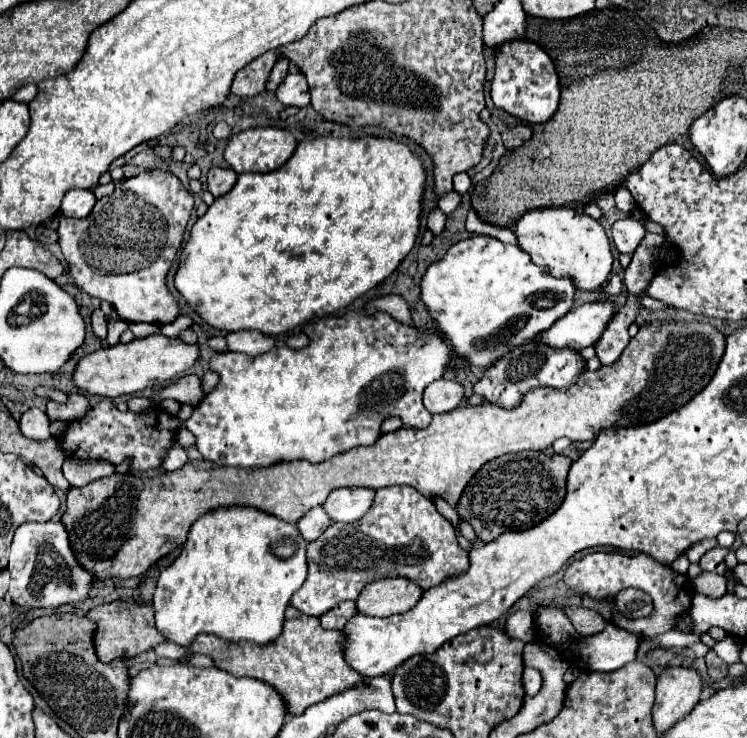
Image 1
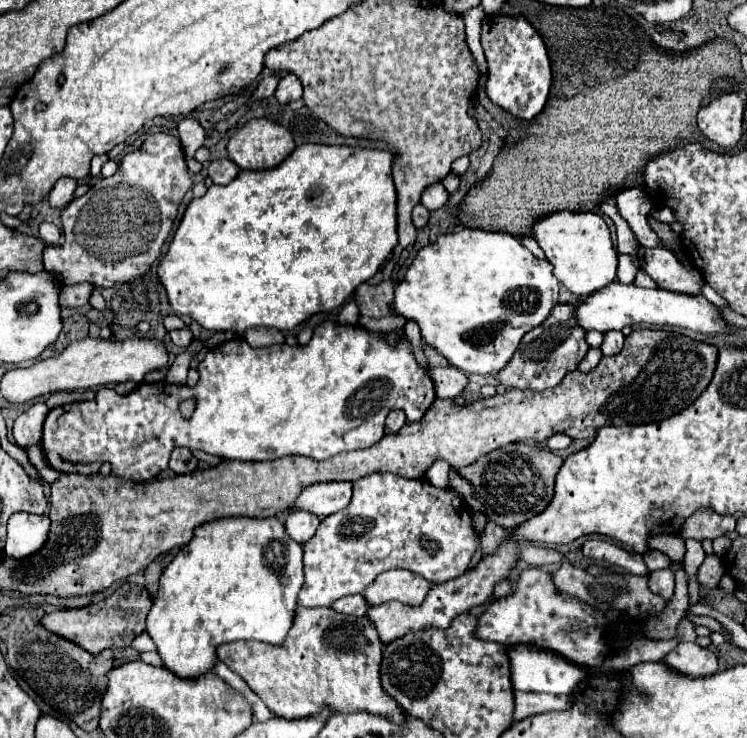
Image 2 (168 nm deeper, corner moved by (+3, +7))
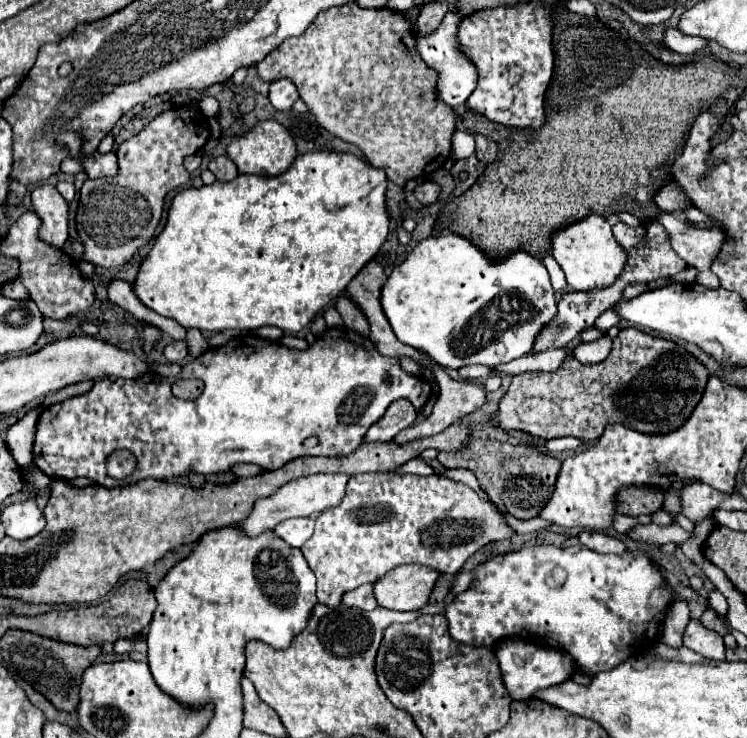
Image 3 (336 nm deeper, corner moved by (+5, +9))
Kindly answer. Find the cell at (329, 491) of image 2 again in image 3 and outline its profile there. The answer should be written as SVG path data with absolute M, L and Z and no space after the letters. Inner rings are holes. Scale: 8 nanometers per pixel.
M328 473L308 475L308 477L302 477L302 479L296 479L296 481L290 481L284 487L280 487L274 495L256 501L248 519L236 523L236 529L240 529L248 537L256 537L264 531L274 529L284 519L316 517L316 515L320 515L320 511L324 511L328 507L334 507L342 501L344 491L346 491L346 483L348 483L348 475L328 475Z

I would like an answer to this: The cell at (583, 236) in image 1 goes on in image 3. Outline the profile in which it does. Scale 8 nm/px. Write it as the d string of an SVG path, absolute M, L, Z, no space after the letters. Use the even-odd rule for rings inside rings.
M590 215L552 235L552 255L566 273L566 281L574 291L592 291L610 287L626 267L626 249L612 235L610 223L600 215Z

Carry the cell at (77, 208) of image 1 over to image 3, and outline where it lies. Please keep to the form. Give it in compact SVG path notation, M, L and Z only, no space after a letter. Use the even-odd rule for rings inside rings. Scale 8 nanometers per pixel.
M50 183L38 185L32 191L32 207L42 219L40 237L54 245L62 247L68 241L68 203Z

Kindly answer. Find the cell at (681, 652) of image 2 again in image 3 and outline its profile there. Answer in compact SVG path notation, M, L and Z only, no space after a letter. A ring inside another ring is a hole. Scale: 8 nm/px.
M690 619L686 625L686 633L684 633L684 645L708 659L714 661L722 661L726 647L722 641L722 635L718 635L712 629L706 629L700 619Z

